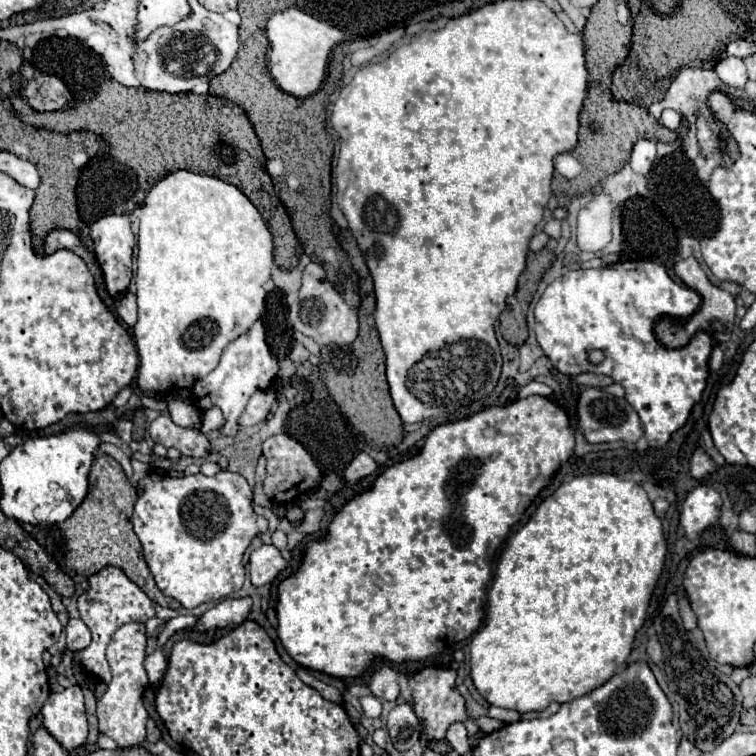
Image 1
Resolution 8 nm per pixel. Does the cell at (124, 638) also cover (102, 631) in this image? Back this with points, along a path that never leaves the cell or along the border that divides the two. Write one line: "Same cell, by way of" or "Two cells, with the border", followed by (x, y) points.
Two cells, with the border (107, 684), (112, 679), (110, 665), (106, 658), (106, 650), (111, 637), (117, 629), (120, 629), (127, 623), (139, 622), (145, 624)

